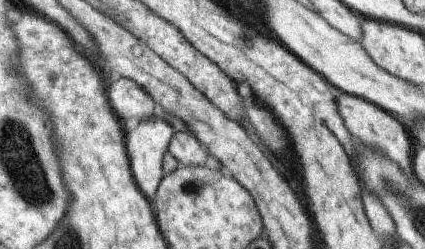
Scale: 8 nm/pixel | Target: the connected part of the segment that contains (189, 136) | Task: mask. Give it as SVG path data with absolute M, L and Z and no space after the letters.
M176 131L170 144L171 154L177 158L181 166L207 164L209 156L206 146L193 132Z

